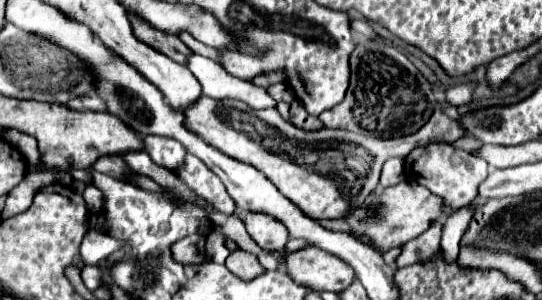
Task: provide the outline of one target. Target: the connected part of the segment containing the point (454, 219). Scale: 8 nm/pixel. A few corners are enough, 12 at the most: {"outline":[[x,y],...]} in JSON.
{"outline":[[474,210],[452,214],[442,232],[444,260],[456,260]]}

